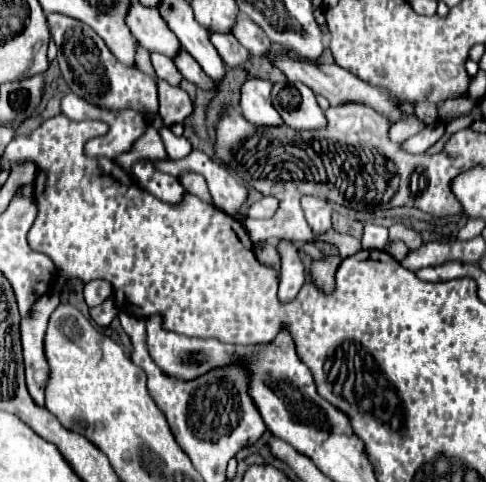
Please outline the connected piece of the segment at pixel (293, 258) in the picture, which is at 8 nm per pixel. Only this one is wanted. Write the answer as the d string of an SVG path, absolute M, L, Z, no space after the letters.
M279 241L277 253L281 259L281 283L279 299L291 301L305 283L305 265L299 259L299 249L289 241Z

